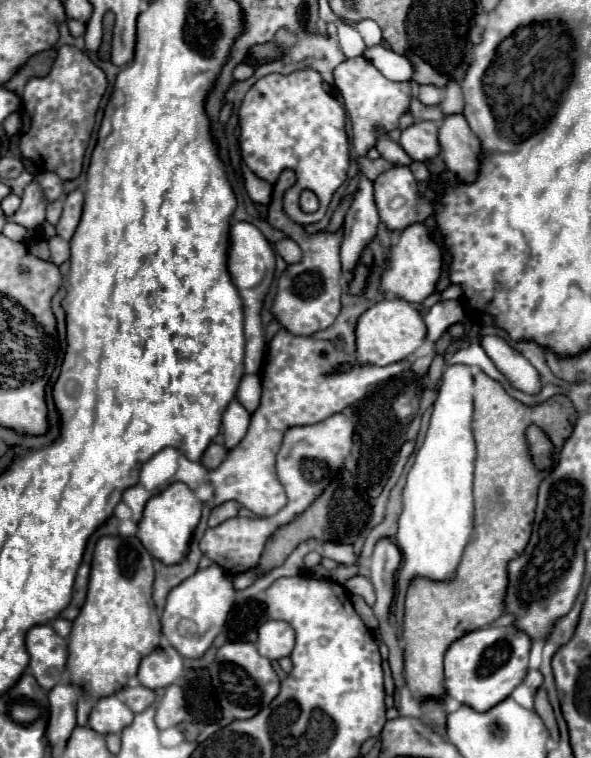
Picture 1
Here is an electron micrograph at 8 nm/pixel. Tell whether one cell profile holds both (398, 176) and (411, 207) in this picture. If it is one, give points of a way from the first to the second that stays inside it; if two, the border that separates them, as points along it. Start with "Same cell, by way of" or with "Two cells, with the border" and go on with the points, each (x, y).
Same cell, by way of (408, 192)

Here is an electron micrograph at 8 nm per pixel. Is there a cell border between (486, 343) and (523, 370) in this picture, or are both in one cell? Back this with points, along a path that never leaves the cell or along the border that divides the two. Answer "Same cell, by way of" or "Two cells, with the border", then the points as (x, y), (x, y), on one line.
Same cell, by way of (505, 362)

